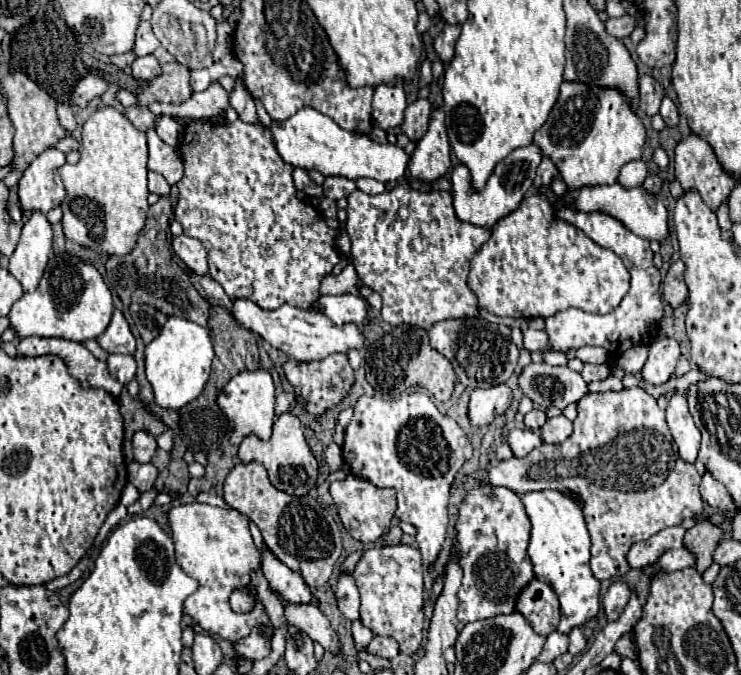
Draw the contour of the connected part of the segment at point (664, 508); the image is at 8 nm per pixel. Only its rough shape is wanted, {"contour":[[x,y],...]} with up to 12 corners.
{"contour":[[642,388],[588,394],[574,432],[488,470],[516,494],[578,498],[600,582],[632,544],[698,518]]}

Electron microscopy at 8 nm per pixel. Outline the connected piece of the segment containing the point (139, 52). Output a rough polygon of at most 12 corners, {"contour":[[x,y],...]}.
{"contour":[[140,22],[134,56],[148,56],[160,46],[150,22]]}

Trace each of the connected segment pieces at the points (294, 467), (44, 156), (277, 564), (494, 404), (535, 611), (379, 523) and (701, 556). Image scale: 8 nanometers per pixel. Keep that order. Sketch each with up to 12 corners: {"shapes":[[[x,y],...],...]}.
{"shapes":[[[292,412],[276,418],[270,440],[246,436],[242,462],[260,462],[270,482],[304,496],[316,458]],[[60,150],[42,152],[18,182],[22,208],[48,212],[66,188]],[[266,544],[260,570],[282,600],[318,604],[302,574],[280,562]],[[506,384],[472,390],[470,426],[482,428],[506,412],[512,390]],[[534,578],[518,596],[518,612],[534,632],[558,628],[558,596]],[[352,474],[330,484],[344,528],[360,542],[382,538],[394,490]],[[710,518],[686,530],[684,546],[694,552],[698,572],[712,564],[724,538]]]}

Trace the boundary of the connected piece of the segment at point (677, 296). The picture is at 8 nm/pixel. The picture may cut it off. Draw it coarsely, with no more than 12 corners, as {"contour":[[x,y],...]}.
{"contour":[[680,260],[664,278],[664,300],[680,306],[688,294]]}

